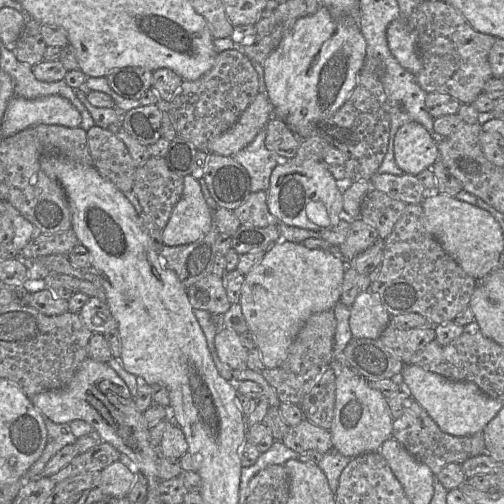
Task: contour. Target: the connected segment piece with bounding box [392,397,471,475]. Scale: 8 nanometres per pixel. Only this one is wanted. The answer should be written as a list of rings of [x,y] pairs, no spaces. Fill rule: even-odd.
[[[412,397],[409,398],[409,406],[403,415],[393,420],[392,437],[418,461],[426,464],[434,475],[451,462],[462,464],[471,457],[471,436],[453,436],[443,432],[426,410]]]

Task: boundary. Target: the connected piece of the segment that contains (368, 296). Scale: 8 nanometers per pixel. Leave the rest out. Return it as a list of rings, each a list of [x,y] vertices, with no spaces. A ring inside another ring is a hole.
[[[370,290],[361,292],[350,307],[349,326],[354,338],[379,339],[391,315]]]

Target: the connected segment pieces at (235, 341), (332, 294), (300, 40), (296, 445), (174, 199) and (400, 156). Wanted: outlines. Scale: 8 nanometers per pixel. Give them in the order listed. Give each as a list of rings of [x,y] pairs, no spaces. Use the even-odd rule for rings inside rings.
[[[228,328],[219,330],[215,336],[215,347],[220,361],[232,370],[247,368],[249,350],[243,346],[236,331]]]
[[[279,240],[266,250],[263,258],[245,275],[240,305],[249,330],[256,339],[265,368],[281,367],[307,319],[314,313],[332,310],[340,301],[345,271],[343,258],[335,257],[327,251],[309,249],[302,243]]]
[[[324,6],[311,15],[299,18],[262,65],[267,96],[274,108],[272,117],[282,120],[298,140],[311,137],[311,127],[333,116],[349,98],[363,68],[365,56],[366,40],[356,20],[336,17]]]
[[[303,419],[294,427],[289,427],[282,442],[299,454],[307,450],[325,454],[333,448],[330,430],[325,430],[307,419]]]
[[[150,157],[135,170],[131,191],[136,195],[143,212],[163,230],[171,213],[182,197],[184,178],[173,173],[165,157]]]
[[[407,122],[397,131],[393,142],[394,158],[398,167],[405,174],[418,175],[425,169],[431,169],[439,159],[437,142],[432,138],[423,125],[417,122]]]

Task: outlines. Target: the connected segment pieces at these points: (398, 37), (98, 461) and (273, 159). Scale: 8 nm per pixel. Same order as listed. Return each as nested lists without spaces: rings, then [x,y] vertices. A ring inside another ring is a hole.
[[[402,18],[393,20],[387,27],[386,38],[392,55],[399,64],[416,75],[422,68],[422,60],[413,31]]]
[[[107,442],[75,456],[66,466],[57,473],[47,476],[55,483],[60,483],[80,473],[91,470],[101,471],[113,462],[120,461],[121,453]]]
[[[266,125],[254,140],[232,157],[248,172],[251,179],[251,192],[268,191],[270,177],[279,164],[279,155],[265,147]]]

